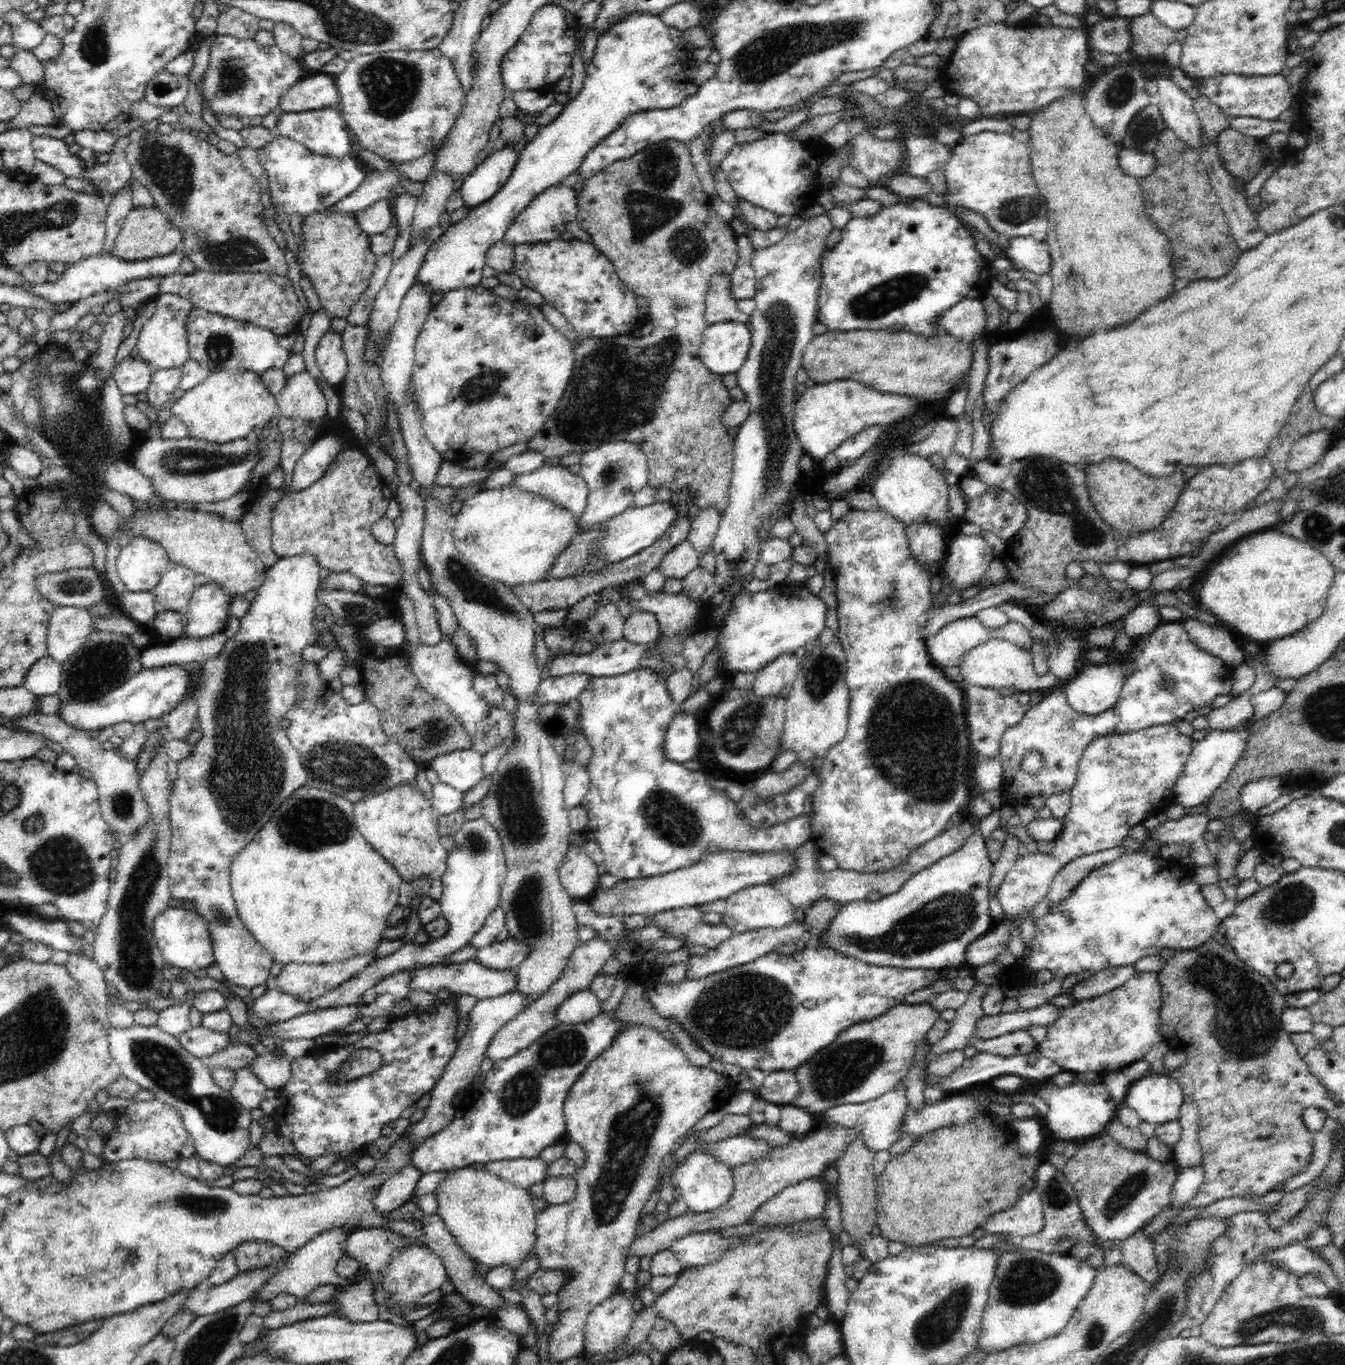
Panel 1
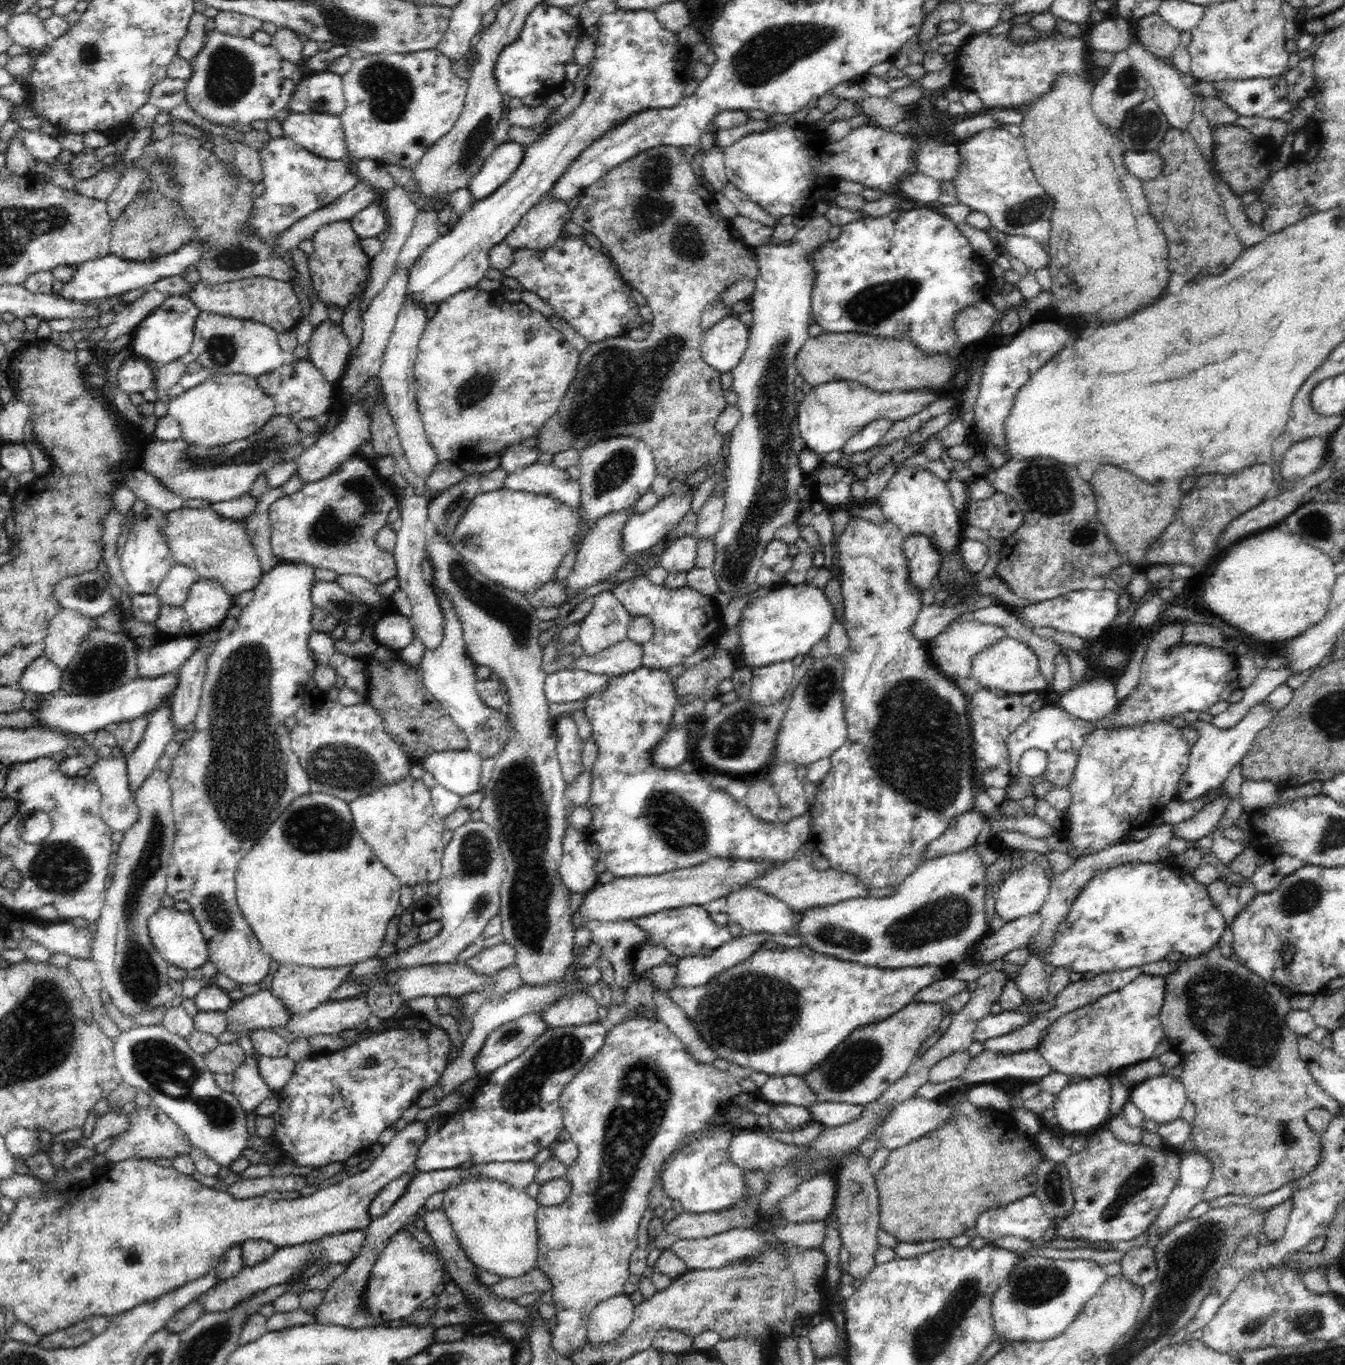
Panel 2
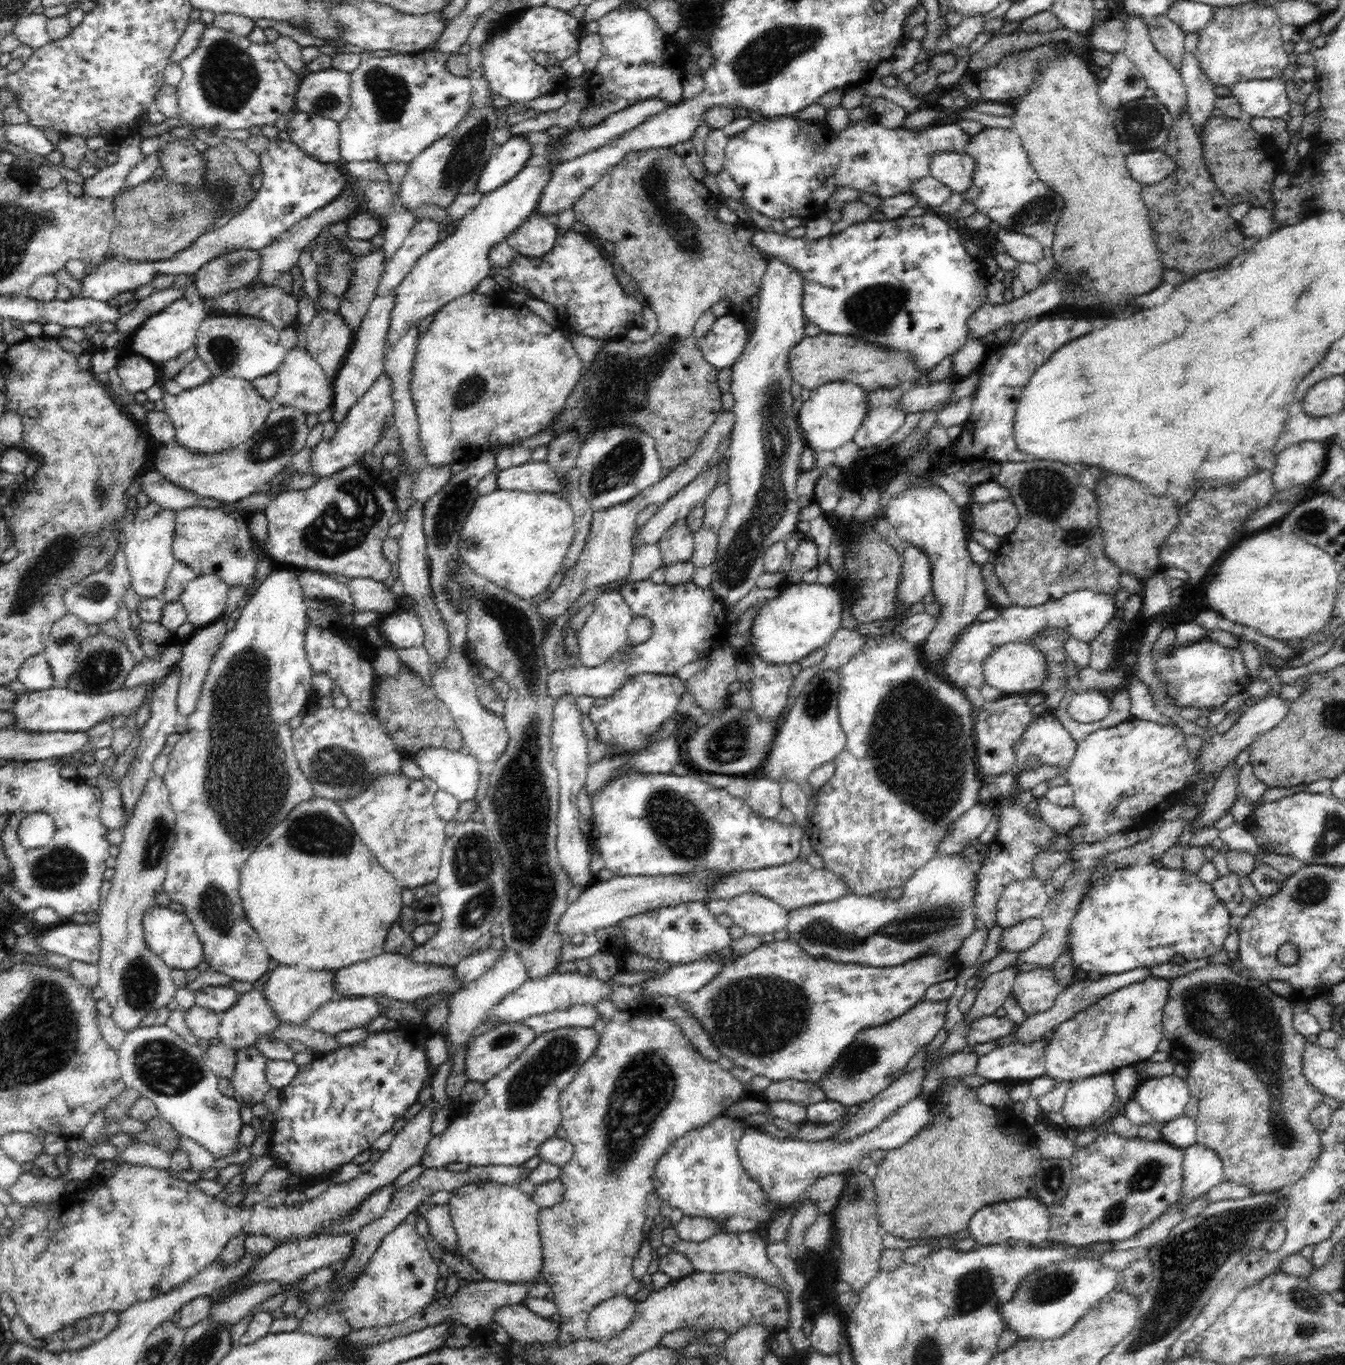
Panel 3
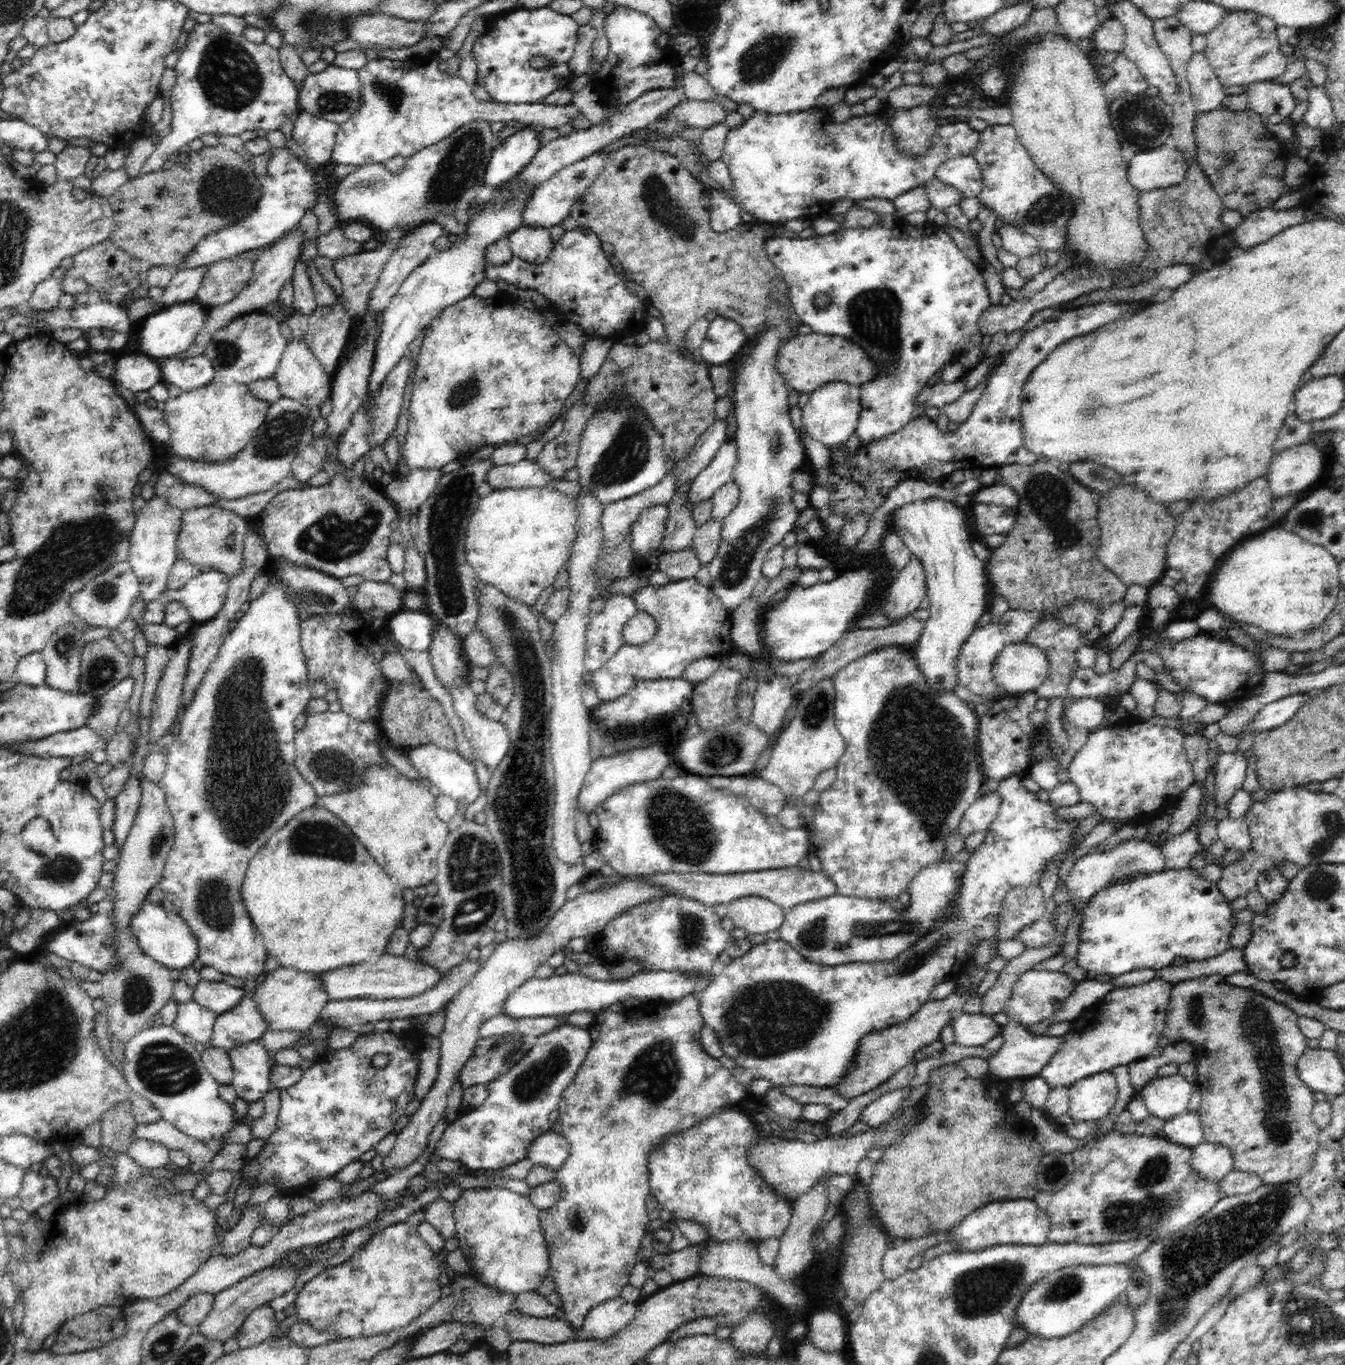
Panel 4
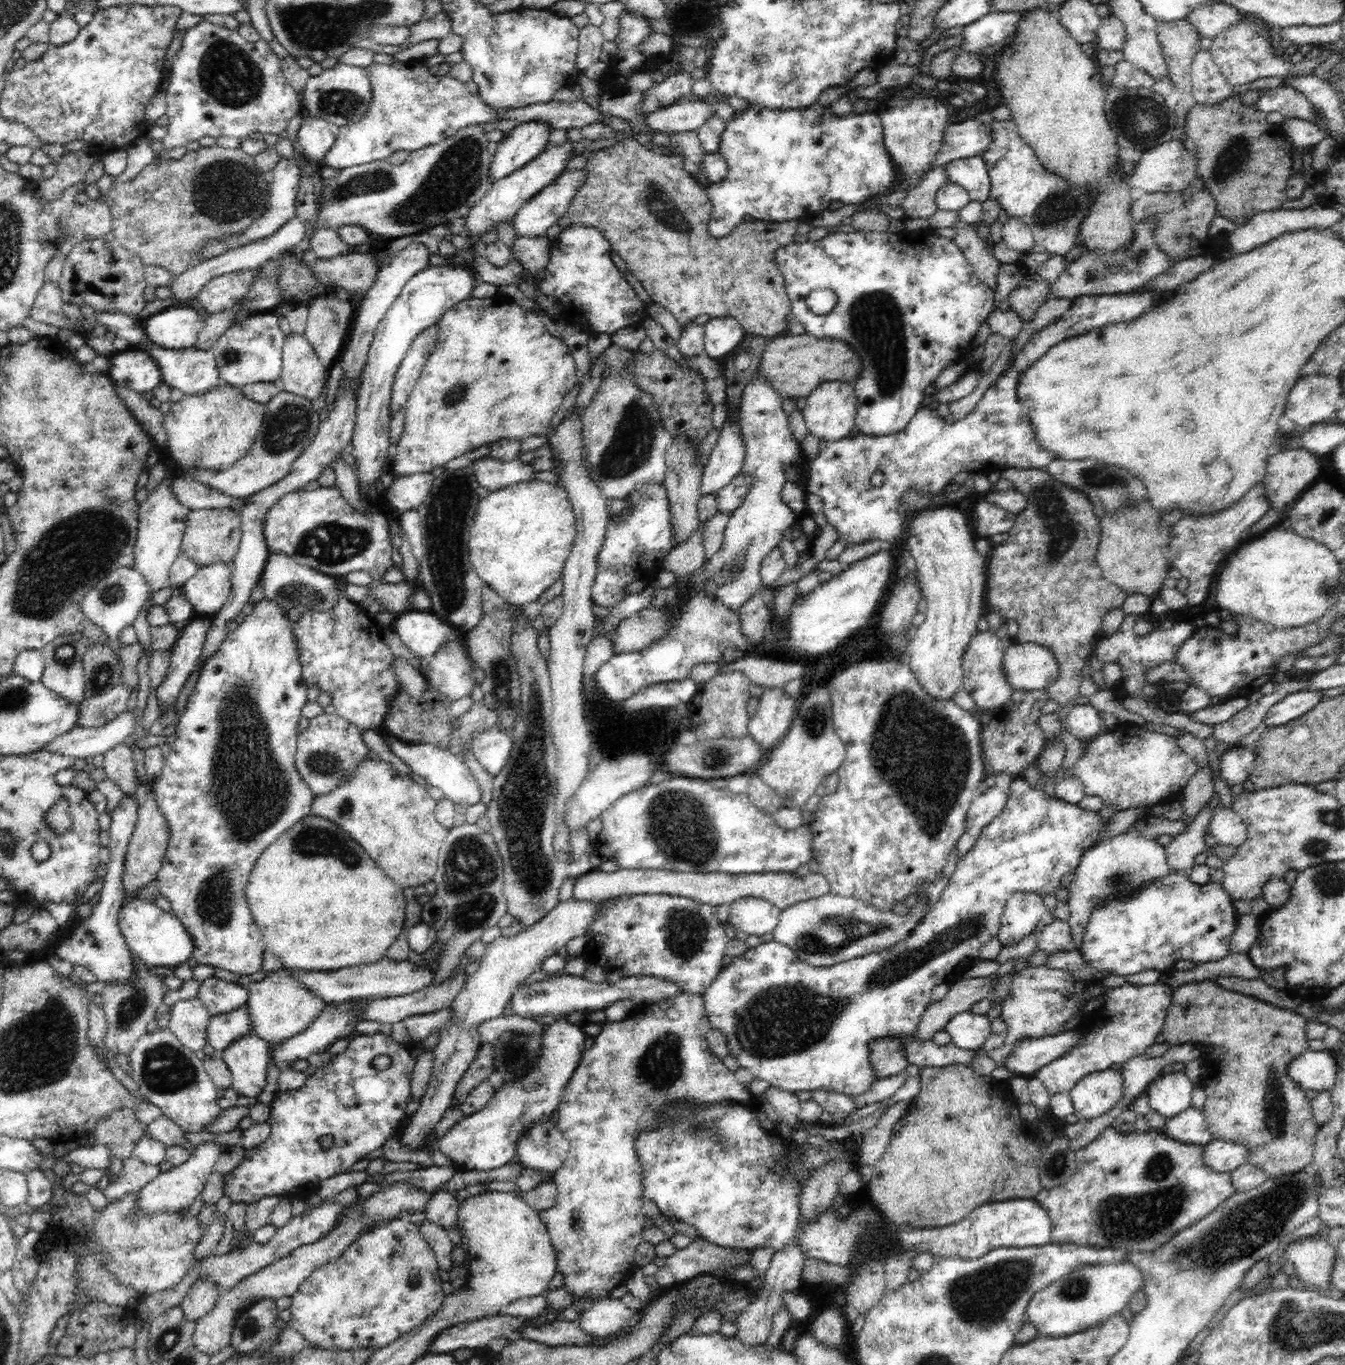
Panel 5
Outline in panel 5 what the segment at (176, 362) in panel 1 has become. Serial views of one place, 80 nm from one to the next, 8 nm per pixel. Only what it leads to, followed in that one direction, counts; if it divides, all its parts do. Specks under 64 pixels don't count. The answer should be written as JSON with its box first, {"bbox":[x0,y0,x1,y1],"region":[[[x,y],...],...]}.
{"bbox":[141,304,203,350],"region":[[[184,304],[166,307],[141,323],[155,346],[170,350],[194,347],[203,328],[200,314]]]}

